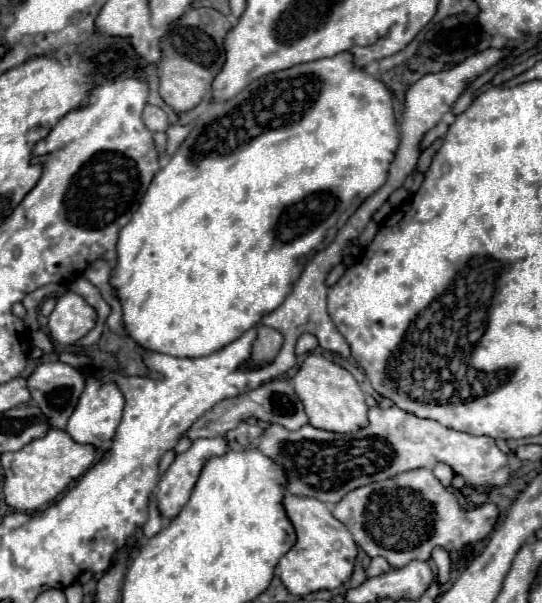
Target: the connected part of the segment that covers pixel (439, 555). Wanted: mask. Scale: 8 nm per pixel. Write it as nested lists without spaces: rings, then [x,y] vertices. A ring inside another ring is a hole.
[[[434,548],[432,560],[434,560],[434,564],[438,566],[438,582],[440,582],[440,584],[448,582],[448,576],[450,576],[450,564],[452,564],[448,552],[446,552],[444,548]]]

